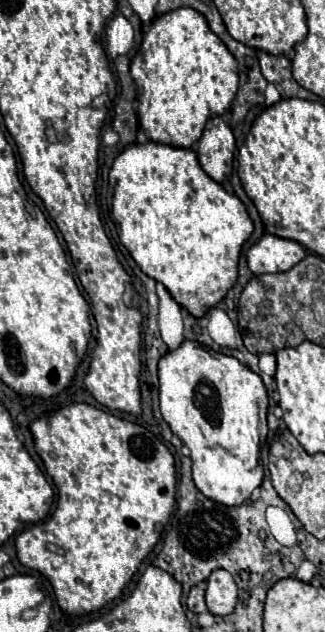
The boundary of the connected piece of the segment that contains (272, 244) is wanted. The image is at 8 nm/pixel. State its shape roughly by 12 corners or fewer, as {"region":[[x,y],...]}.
{"region":[[265,234],[247,250],[253,274],[293,268],[307,250]]}

